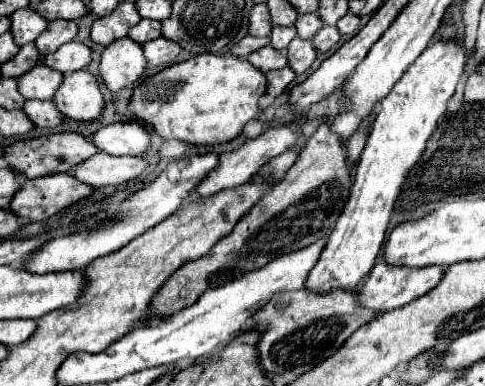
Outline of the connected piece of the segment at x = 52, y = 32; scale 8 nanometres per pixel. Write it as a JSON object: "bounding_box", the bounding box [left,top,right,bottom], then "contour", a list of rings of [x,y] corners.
{"bounding_box":[35,20,77,54],"contour":[[[53,20],[47,24],[45,32],[41,32],[41,36],[35,40],[35,46],[39,50],[39,54],[51,54],[55,52],[61,44],[71,42],[77,36],[77,26],[71,20]]]}

